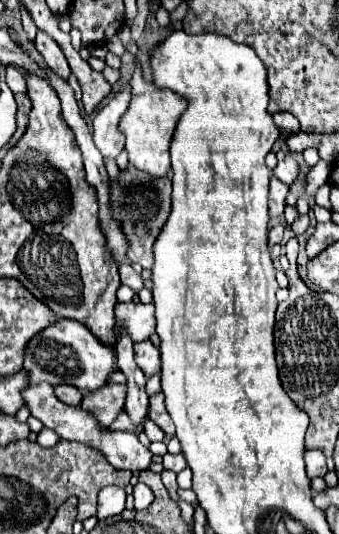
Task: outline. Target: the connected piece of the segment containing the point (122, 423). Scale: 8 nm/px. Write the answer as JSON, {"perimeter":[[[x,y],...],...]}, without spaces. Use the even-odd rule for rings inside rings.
{"perimeter":[[[123,409],[109,426],[109,429],[110,431],[128,431],[138,435],[139,432],[143,431],[143,424],[145,424],[147,420],[149,420],[149,414],[145,414],[145,418],[143,418],[141,424],[135,424],[135,422],[129,418],[129,414],[127,414],[126,410]]]}

